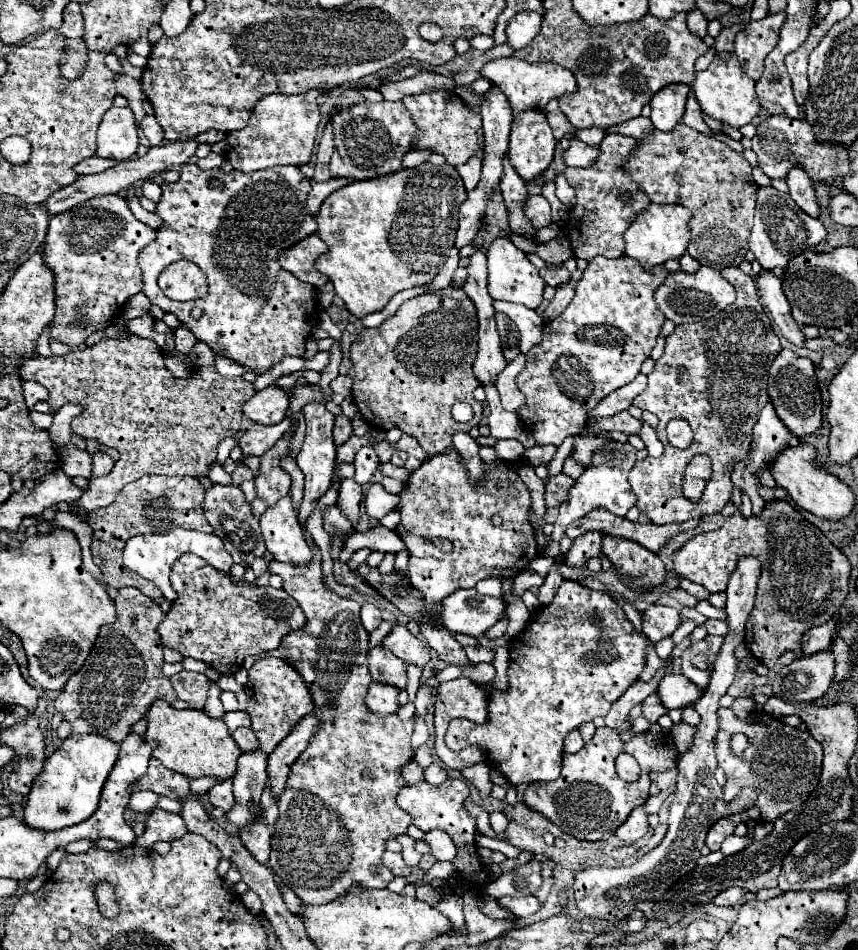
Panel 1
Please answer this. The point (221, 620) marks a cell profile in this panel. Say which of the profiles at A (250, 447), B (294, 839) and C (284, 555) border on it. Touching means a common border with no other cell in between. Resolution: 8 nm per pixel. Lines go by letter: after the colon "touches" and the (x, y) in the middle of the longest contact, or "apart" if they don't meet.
A: apart
B: touches (295, 629)
C: apart

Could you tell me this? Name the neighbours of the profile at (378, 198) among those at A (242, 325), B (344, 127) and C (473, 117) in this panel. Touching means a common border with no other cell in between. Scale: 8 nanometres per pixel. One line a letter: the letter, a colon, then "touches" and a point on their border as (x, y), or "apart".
A: touches (317, 223)
B: touches (377, 176)
C: touches (450, 165)

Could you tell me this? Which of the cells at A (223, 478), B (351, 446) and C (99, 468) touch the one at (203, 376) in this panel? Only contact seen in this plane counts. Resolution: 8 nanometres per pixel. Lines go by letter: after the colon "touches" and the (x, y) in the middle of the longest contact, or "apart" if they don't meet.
A: touches (209, 467)
B: apart
C: touches (107, 473)

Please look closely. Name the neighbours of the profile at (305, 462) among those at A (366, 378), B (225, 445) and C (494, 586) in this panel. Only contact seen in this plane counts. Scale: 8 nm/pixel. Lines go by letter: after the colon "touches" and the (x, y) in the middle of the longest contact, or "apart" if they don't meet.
A: apart
B: apart
C: apart

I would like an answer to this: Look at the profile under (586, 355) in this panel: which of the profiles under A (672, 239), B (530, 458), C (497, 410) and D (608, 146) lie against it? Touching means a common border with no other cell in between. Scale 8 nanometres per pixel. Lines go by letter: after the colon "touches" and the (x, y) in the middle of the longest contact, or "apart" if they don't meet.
A: touches (640, 263)
B: touches (546, 444)
C: touches (519, 420)
D: touches (605, 257)

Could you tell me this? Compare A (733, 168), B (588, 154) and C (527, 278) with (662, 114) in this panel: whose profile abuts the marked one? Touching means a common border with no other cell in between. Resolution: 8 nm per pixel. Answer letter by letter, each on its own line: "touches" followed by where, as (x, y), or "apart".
A: touches (667, 131)
B: apart
C: apart

